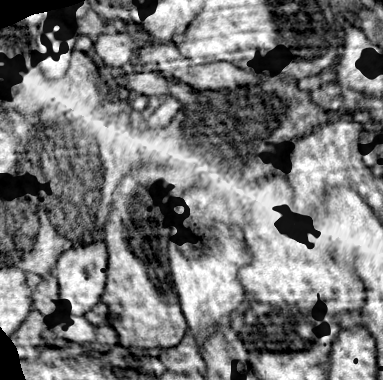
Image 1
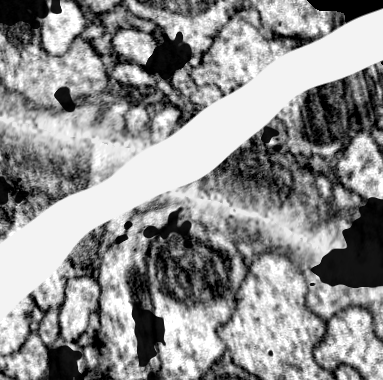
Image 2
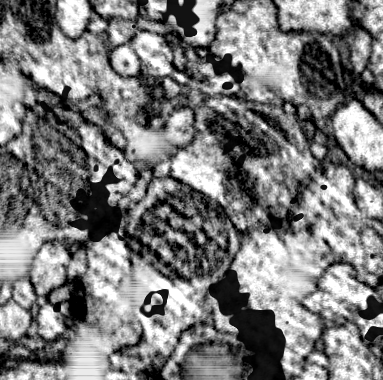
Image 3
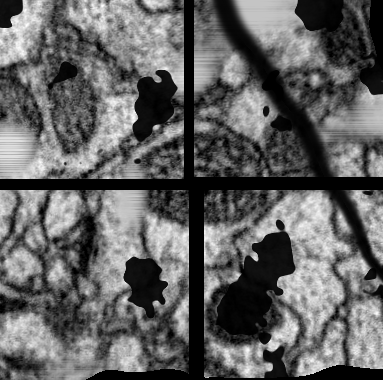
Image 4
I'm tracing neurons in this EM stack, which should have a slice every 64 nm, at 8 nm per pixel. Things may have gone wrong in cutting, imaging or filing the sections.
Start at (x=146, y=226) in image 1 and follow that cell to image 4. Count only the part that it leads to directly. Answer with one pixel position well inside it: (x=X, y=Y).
(x=115, y=255)

